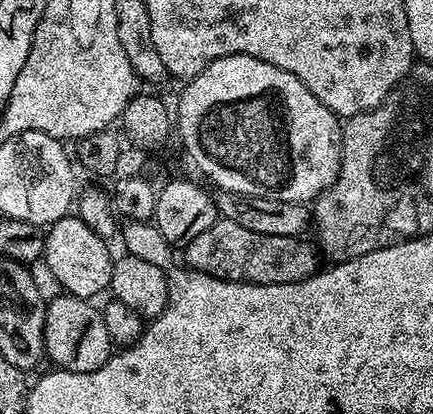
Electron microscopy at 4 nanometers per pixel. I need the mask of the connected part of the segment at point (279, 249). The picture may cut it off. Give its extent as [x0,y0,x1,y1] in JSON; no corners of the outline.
[184,219,320,285]

